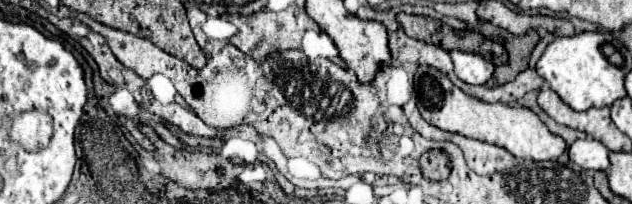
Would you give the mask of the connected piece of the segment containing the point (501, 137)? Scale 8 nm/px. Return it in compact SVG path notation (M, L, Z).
M422 65L416 69L414 85L416 85L416 93L420 101L418 109L422 117L444 131L454 131L464 137L500 145L508 149L514 157L524 161L526 159L532 159L532 161L558 159L566 149L566 141L550 133L548 127L538 119L538 115L528 107L506 105L506 103L486 103L486 101L474 99L472 95L466 95L460 87L454 87L450 79L442 75L442 71L430 65Z

